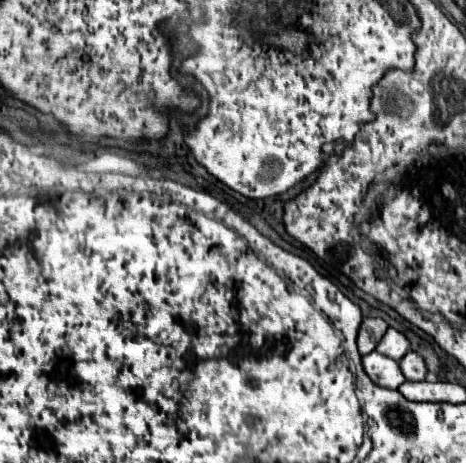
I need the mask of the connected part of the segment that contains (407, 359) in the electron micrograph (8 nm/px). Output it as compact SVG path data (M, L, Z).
M408 352L400 362L400 370L404 372L404 376L406 376L406 380L410 380L410 382L420 382L420 380L424 380L424 376L426 376L426 366L424 366L424 360L416 354L416 352Z

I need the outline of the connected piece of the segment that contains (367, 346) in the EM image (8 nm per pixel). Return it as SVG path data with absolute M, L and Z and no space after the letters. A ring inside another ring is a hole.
M364 318L358 332L358 352L362 356L370 354L386 330L388 330L388 324L382 318Z

